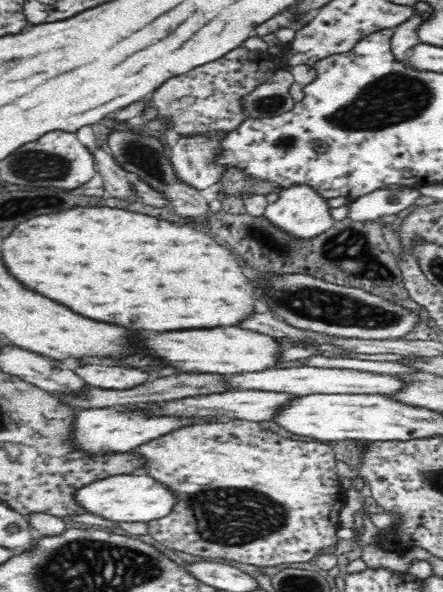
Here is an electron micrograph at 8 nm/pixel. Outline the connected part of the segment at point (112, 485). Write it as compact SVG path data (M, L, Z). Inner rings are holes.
M147 474L113 475L87 483L87 485L79 487L77 491L73 491L73 500L83 508L84 512L119 523L121 521L133 523L133 521L147 522L161 519L171 512L173 505L177 503L175 494L171 493L165 484L160 484Z

